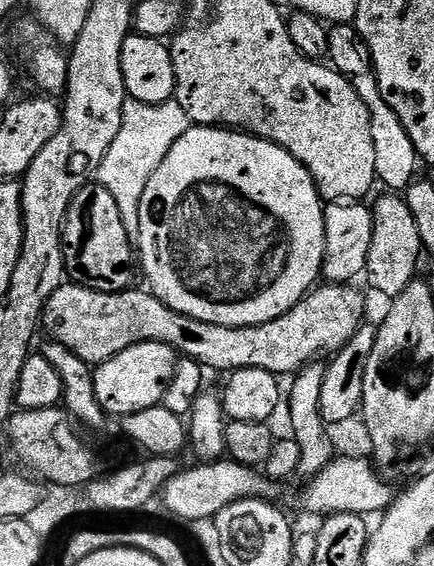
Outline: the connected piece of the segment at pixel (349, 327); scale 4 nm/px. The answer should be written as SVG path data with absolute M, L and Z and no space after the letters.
M73 282L63 283L62 287L48 298L46 307L42 309L41 327L46 328L46 336L52 340L59 340L72 354L80 357L85 364L97 366L120 354L120 350L128 350L128 346L136 346L140 342L160 342L164 346L173 348L175 353L181 354L185 359L195 360L203 369L215 368L218 372L229 374L238 372L241 368L255 368L256 370L268 370L275 374L290 372L299 373L305 366L315 363L318 356L329 357L337 354L342 347L358 333L358 329L364 323L362 315L366 312L366 300L350 284L327 283L326 288L318 286L305 296L288 314L276 318L272 322L264 322L256 326L244 326L243 328L229 328L228 326L216 326L208 322L200 322L196 318L188 318L176 310L172 310L160 298L156 298L153 292L143 290L134 292L97 292L86 288L82 284Z

